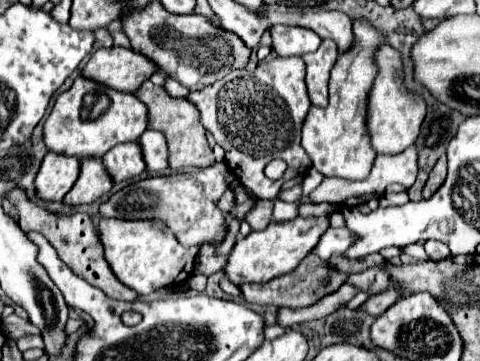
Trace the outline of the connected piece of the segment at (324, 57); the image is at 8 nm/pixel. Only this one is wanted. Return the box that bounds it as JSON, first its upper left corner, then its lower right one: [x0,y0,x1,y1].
[303,39,339,107]

